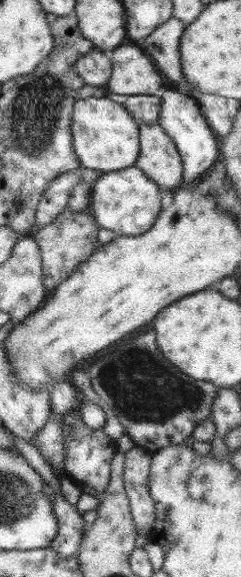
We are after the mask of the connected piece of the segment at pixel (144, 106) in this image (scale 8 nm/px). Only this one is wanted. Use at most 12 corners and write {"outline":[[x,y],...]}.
{"outline":[[118,95],[124,105],[137,124],[152,125],[160,117],[161,98]]}

